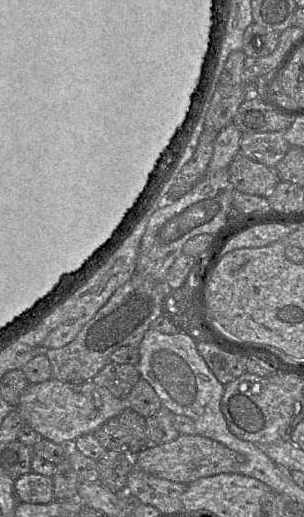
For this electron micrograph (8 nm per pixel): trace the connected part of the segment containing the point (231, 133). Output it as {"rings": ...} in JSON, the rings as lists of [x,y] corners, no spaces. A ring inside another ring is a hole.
{"rings":[[[233,123],[219,131],[207,173],[217,173],[219,170],[228,169],[231,162],[240,153],[241,135],[242,133]]]}

